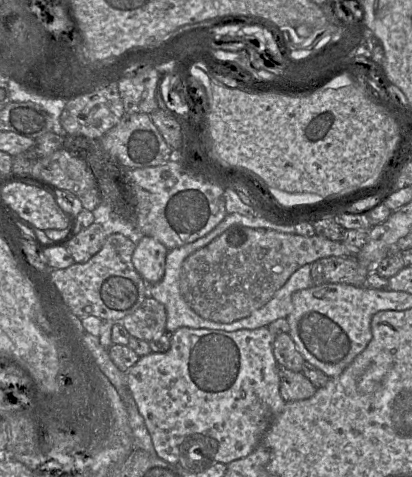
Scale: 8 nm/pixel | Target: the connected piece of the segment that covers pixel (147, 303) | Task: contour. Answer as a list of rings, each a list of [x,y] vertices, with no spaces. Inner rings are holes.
[[[147,297],[139,308],[123,318],[123,326],[130,336],[150,341],[166,330],[165,307],[152,297]]]

